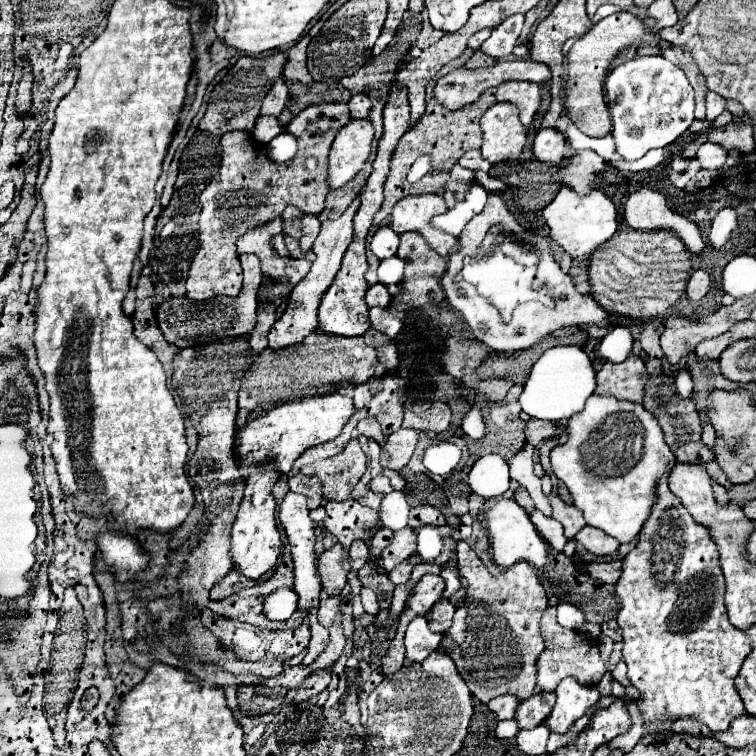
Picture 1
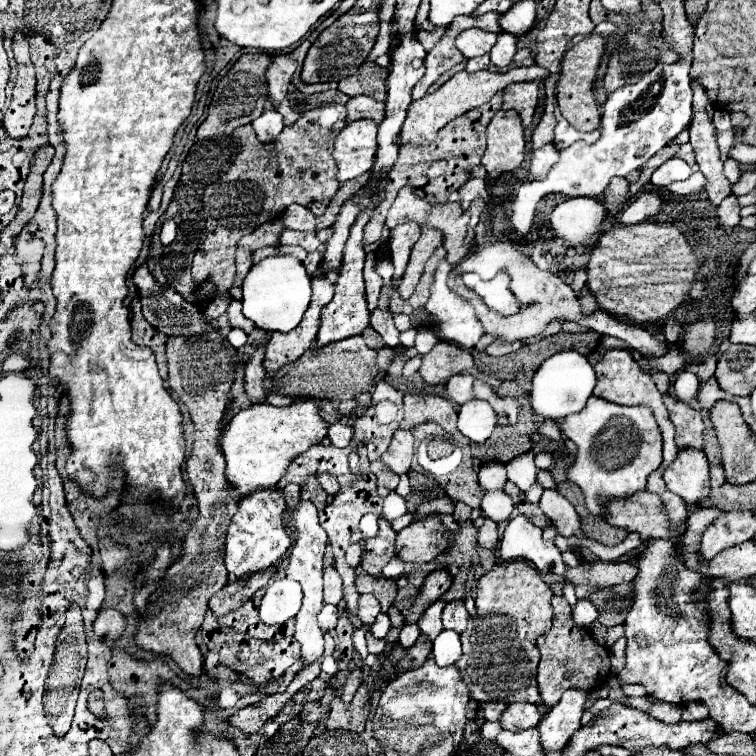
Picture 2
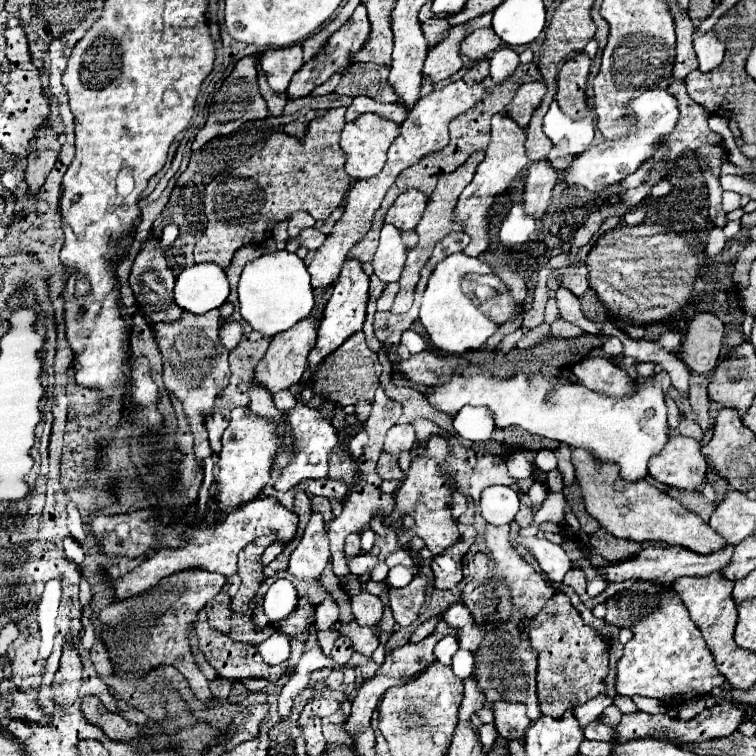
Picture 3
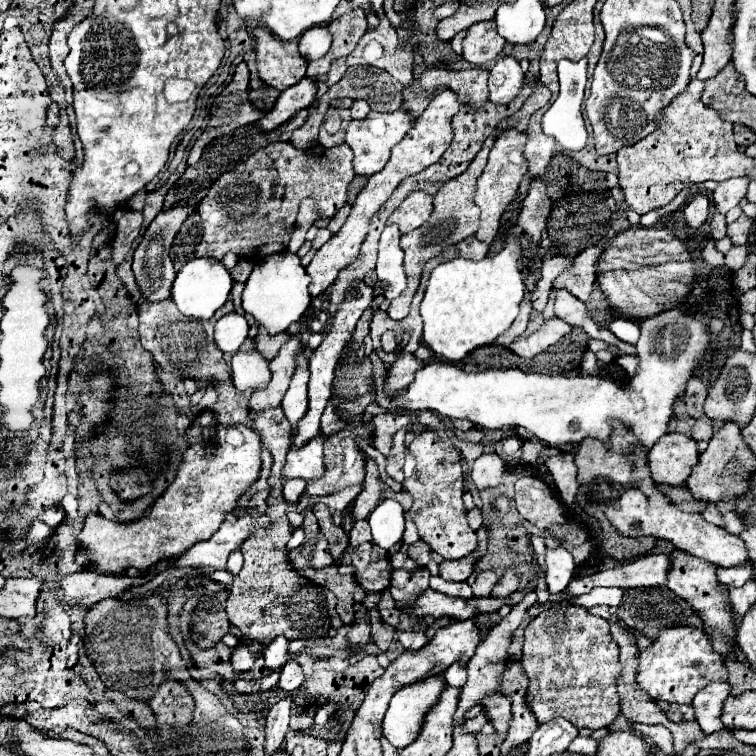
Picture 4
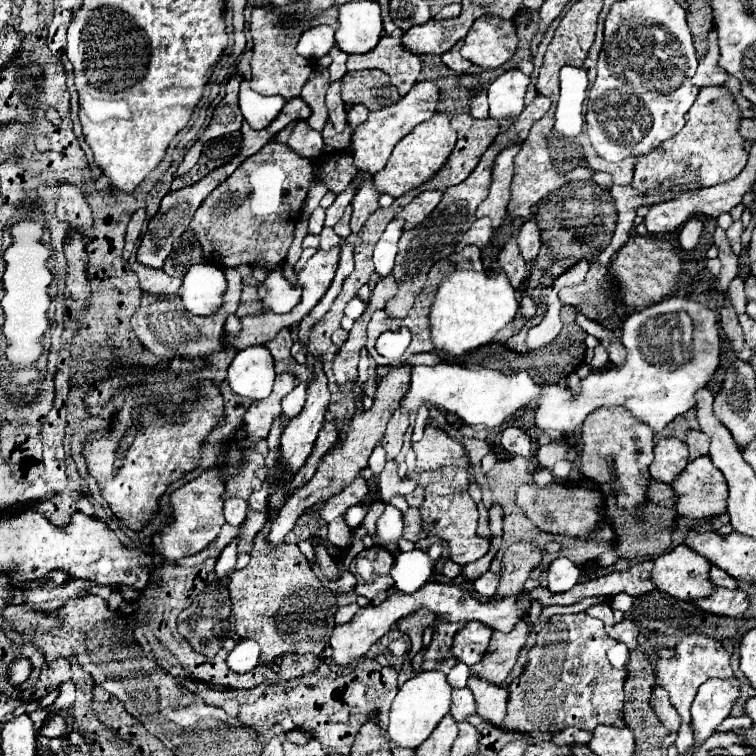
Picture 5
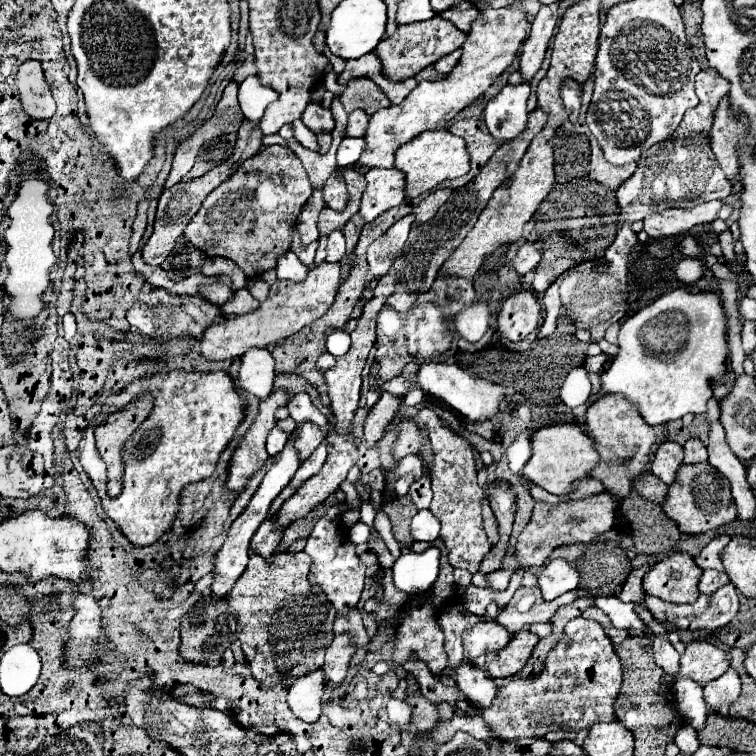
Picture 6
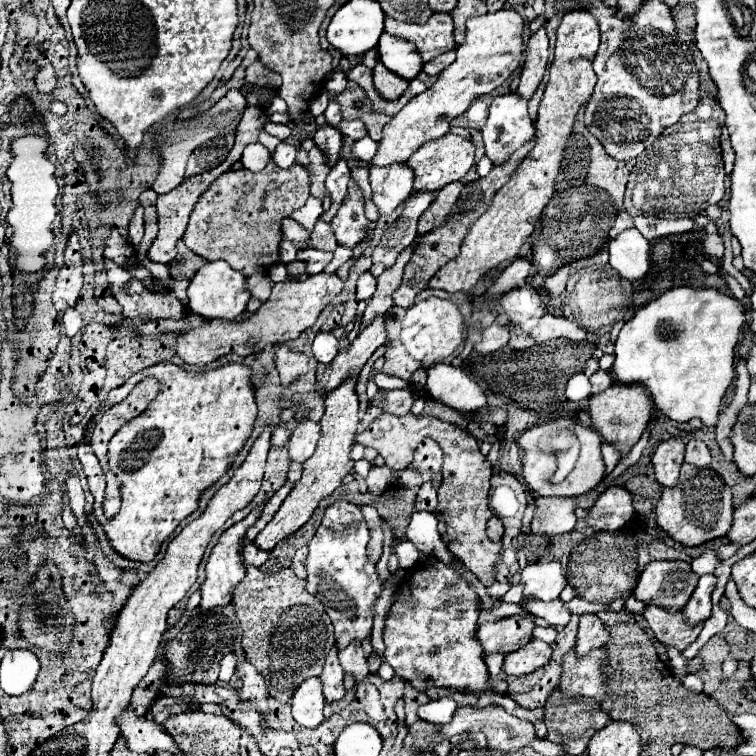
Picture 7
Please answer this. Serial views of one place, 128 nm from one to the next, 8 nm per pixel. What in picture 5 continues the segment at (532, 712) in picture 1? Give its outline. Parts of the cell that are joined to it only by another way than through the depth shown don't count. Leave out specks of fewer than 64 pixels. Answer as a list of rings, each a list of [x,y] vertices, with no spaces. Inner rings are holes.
[[[476,676],[468,678],[468,688],[472,690],[476,704],[478,704],[478,716],[492,722],[494,726],[502,726],[506,718],[506,706],[508,706],[508,692],[502,686],[488,684]]]

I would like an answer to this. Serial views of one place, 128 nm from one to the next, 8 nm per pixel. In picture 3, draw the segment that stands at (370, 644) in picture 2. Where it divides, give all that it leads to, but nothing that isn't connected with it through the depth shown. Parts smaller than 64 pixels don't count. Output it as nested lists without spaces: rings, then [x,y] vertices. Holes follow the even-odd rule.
[[[342,624],[340,632],[350,638],[352,647],[356,652],[364,656],[372,656],[372,652],[380,646],[378,636],[368,626],[358,626],[358,624]]]

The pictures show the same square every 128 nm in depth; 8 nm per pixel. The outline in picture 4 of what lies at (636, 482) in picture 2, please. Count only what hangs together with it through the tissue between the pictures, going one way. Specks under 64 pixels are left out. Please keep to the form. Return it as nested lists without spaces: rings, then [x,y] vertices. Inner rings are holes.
[[[680,308],[656,314],[654,318],[640,322],[640,340],[636,344],[636,352],[640,358],[640,366],[636,374],[630,378],[628,386],[618,386],[614,380],[604,376],[574,376],[568,378],[564,374],[538,374],[538,372],[522,372],[518,368],[510,370],[484,370],[484,372],[464,372],[456,364],[450,362],[432,362],[426,364],[422,370],[416,372],[416,378],[412,386],[408,386],[408,392],[402,396],[396,396],[396,404],[404,404],[412,410],[434,410],[440,416],[448,416],[452,420],[466,418],[476,426],[482,428],[504,428],[504,426],[518,426],[526,428],[534,436],[538,436],[548,446],[562,446],[562,444],[580,444],[584,438],[594,438],[604,444],[610,442],[612,436],[612,424],[622,422],[628,432],[644,446],[644,452],[648,454],[652,444],[666,434],[668,420],[672,416],[672,406],[678,396],[682,396],[684,386],[688,378],[694,374],[694,370],[700,366],[710,334],[706,330],[706,324],[700,320],[694,320],[692,316],[686,316],[680,312]]]

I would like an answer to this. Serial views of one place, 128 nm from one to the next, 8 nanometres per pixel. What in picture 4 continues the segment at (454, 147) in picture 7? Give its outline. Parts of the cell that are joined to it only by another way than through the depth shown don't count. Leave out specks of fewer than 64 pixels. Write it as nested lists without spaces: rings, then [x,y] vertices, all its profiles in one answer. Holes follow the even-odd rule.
[[[442,90],[440,94],[434,96],[434,100],[428,104],[428,108],[424,110],[424,114],[412,124],[412,128],[408,130],[408,134],[392,148],[392,156],[388,160],[388,164],[384,166],[384,170],[380,170],[378,174],[372,174],[368,178],[368,184],[360,190],[356,202],[352,204],[352,212],[346,218],[344,226],[320,248],[316,250],[312,262],[308,264],[306,272],[310,274],[312,282],[310,282],[310,292],[312,296],[320,296],[338,276],[338,272],[342,268],[346,268],[348,264],[352,264],[360,252],[360,244],[364,242],[368,228],[370,228],[370,220],[372,216],[378,212],[378,208],[390,198],[390,194],[394,192],[394,188],[408,176],[418,174],[420,170],[432,166],[434,162],[438,162],[442,158],[442,154],[446,152],[446,148],[452,142],[452,134],[448,134],[448,126],[452,116],[464,106],[464,102],[460,100],[460,96],[454,90]]]

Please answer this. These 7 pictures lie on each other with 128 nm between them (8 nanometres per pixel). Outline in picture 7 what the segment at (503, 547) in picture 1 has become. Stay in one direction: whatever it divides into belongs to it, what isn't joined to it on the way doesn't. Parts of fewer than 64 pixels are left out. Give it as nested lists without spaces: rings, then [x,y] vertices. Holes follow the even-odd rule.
[[[534,562],[522,570],[524,596],[534,596],[542,602],[556,600],[560,592],[568,586],[568,578],[562,570],[562,564],[552,562]]]

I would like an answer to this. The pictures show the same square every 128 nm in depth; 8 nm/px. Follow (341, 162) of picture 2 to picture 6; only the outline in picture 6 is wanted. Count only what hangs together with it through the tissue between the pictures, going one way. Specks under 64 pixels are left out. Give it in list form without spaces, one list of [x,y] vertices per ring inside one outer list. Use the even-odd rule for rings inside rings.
[[[500,8],[500,10],[482,10],[472,22],[466,42],[462,44],[462,58],[458,66],[438,82],[422,80],[418,86],[400,102],[398,106],[380,108],[368,120],[366,130],[366,148],[354,168],[392,168],[394,152],[416,134],[424,130],[444,128],[444,122],[452,120],[464,106],[472,104],[480,94],[488,90],[496,76],[500,76],[516,58],[520,44],[528,32],[526,14],[520,8]]]

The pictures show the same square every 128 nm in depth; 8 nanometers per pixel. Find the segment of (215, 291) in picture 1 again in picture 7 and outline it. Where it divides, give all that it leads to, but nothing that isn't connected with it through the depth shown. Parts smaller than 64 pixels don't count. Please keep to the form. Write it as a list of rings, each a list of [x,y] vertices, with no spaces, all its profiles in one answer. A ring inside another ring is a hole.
[[[270,158],[260,172],[250,172],[246,168],[228,170],[200,196],[182,240],[198,256],[206,260],[226,260],[244,276],[256,272],[268,274],[270,268],[280,262],[280,242],[284,238],[280,230],[282,220],[302,208],[308,196],[310,178],[298,164],[280,168],[274,158]]]

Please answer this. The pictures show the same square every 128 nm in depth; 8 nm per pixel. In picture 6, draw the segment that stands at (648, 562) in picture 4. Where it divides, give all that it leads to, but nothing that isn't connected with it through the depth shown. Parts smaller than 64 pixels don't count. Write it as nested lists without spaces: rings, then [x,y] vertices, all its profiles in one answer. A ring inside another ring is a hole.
[[[640,566],[640,568],[632,570],[630,576],[626,578],[622,590],[616,594],[616,598],[622,600],[622,602],[640,602],[640,600],[644,600],[646,598],[646,592],[642,588],[642,578],[648,572],[648,568],[650,566]],[[518,588],[512,600],[508,602],[508,606],[494,620],[514,634],[520,628],[530,626],[534,622],[548,622],[560,606],[568,606],[576,598],[578,598],[578,590],[572,590],[548,602],[540,596],[538,588]],[[342,632],[334,636],[332,644],[326,650],[326,660],[324,660],[324,674],[330,686],[338,686],[346,678],[354,652],[356,652],[356,644],[352,642],[350,632]]]

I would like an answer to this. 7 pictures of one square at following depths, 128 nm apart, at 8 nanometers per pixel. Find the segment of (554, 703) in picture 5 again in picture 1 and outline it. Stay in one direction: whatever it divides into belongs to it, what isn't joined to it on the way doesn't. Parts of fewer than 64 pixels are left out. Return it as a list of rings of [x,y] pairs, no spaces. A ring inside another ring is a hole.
[[[554,606],[546,608],[546,612],[540,620],[540,630],[542,630],[542,638],[546,642],[546,648],[538,658],[538,686],[540,686],[540,690],[544,690],[544,692],[556,690],[556,684],[560,684],[560,680],[564,676],[574,676],[584,686],[596,686],[602,680],[602,676],[606,674],[606,666],[600,660],[598,644],[586,642],[586,640],[582,640],[582,636],[576,630],[570,630],[570,628],[558,624]]]

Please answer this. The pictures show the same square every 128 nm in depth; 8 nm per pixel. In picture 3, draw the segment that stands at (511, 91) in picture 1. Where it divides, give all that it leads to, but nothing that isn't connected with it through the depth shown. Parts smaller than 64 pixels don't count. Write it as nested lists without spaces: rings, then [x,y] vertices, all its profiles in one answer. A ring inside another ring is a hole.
[[[530,82],[530,84],[522,84],[516,90],[516,96],[512,98],[512,102],[504,108],[504,114],[508,114],[510,118],[514,118],[518,122],[518,126],[526,126],[532,118],[532,112],[538,108],[538,104],[542,102],[542,96],[546,92],[546,86],[542,82]]]

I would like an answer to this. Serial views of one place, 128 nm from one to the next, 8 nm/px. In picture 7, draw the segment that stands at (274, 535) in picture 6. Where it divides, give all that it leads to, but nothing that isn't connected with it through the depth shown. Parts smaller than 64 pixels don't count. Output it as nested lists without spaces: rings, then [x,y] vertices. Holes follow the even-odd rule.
[[[246,542],[242,556],[244,556],[244,564],[246,564],[246,566],[248,566],[248,564],[262,566],[262,564],[268,560],[270,552],[268,552],[268,550],[260,550],[260,548],[256,546],[256,542]]]

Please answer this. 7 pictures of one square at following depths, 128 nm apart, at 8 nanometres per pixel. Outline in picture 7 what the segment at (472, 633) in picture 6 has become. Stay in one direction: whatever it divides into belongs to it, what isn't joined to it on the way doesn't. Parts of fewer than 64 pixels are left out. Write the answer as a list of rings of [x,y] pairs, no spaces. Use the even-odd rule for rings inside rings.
[[[510,616],[496,622],[484,622],[476,630],[476,638],[484,654],[508,654],[532,638],[534,622],[530,616]]]

